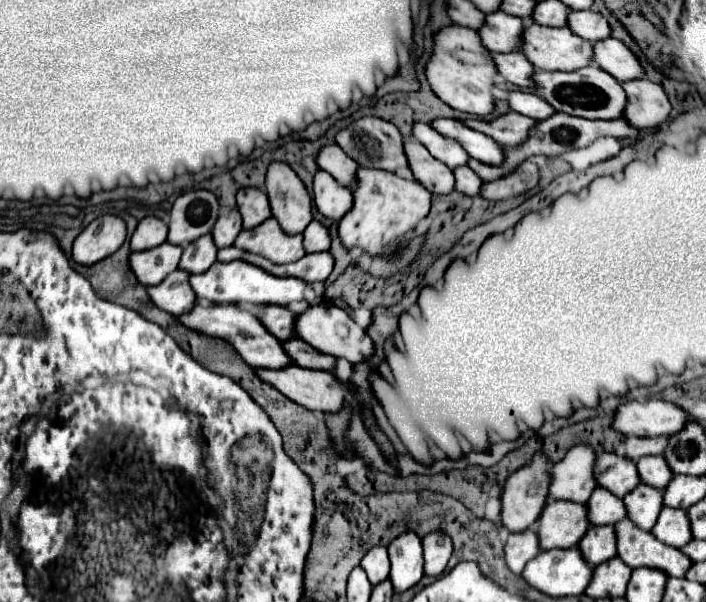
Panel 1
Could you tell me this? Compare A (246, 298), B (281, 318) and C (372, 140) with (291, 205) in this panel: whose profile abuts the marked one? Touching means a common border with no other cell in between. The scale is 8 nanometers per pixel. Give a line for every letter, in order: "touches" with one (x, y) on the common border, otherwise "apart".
A: apart
B: apart
C: apart

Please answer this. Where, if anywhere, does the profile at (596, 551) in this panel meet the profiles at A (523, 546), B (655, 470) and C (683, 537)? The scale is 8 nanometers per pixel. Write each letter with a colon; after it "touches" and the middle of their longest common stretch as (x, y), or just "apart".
A: apart
B: apart
C: apart

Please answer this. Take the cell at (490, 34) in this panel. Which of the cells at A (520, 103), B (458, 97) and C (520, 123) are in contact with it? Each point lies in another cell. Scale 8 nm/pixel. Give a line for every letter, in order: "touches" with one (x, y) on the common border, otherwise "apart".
A: apart
B: touches (482, 42)
C: apart

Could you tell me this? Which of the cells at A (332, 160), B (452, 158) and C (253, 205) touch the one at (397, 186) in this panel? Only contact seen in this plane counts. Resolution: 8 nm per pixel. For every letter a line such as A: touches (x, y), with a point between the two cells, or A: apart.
A: touches (356, 178)
B: apart
C: apart

